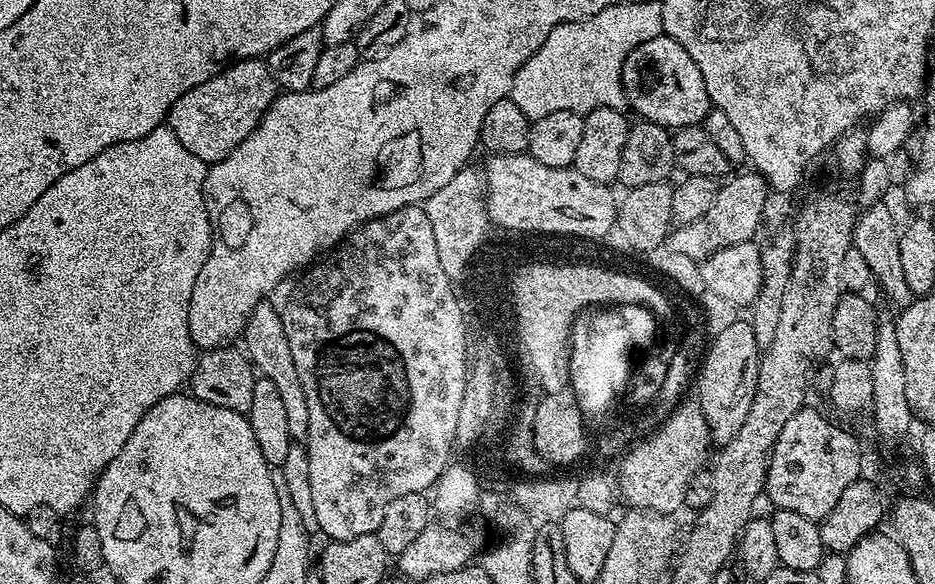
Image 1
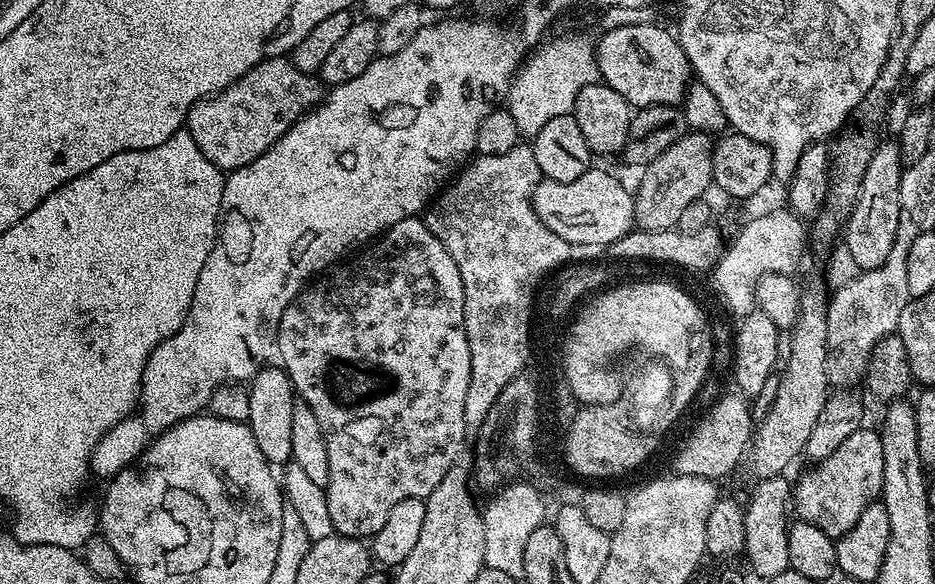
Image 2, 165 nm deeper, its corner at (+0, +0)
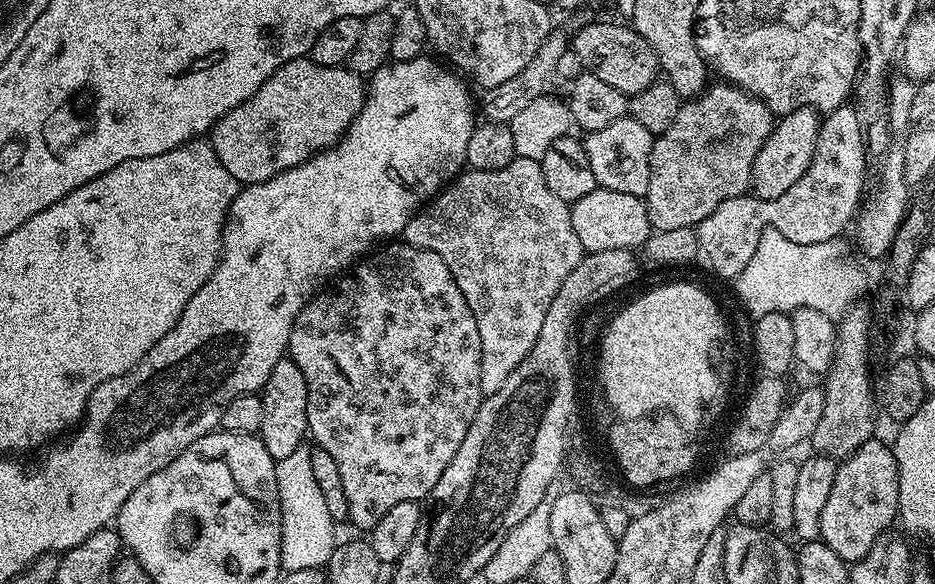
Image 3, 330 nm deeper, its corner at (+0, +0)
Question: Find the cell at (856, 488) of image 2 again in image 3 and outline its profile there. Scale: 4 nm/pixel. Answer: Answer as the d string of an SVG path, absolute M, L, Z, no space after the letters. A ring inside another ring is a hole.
M879 438L867 440L854 454L839 461L834 474L834 487L822 509L819 539L824 541L838 558L855 562L866 558L866 550L883 532L893 527L900 510L898 498L898 462L895 451Z

